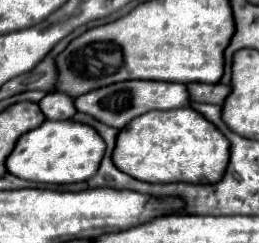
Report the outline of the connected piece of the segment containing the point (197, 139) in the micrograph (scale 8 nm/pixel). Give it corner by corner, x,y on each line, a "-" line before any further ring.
193,108
151,110
131,120
117,136
113,162
125,174
145,182
219,182
229,162
229,142

